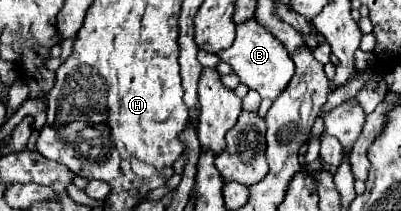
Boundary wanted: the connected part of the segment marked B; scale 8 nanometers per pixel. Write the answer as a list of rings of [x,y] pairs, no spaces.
[[[254,17],[244,23],[238,23],[234,43],[228,49],[218,51],[216,55],[234,69],[234,73],[240,77],[244,85],[258,91],[260,97],[276,99],[276,95],[280,95],[280,91],[288,85],[288,81],[294,75],[294,61],[290,59],[288,51],[282,49],[282,43]]]

